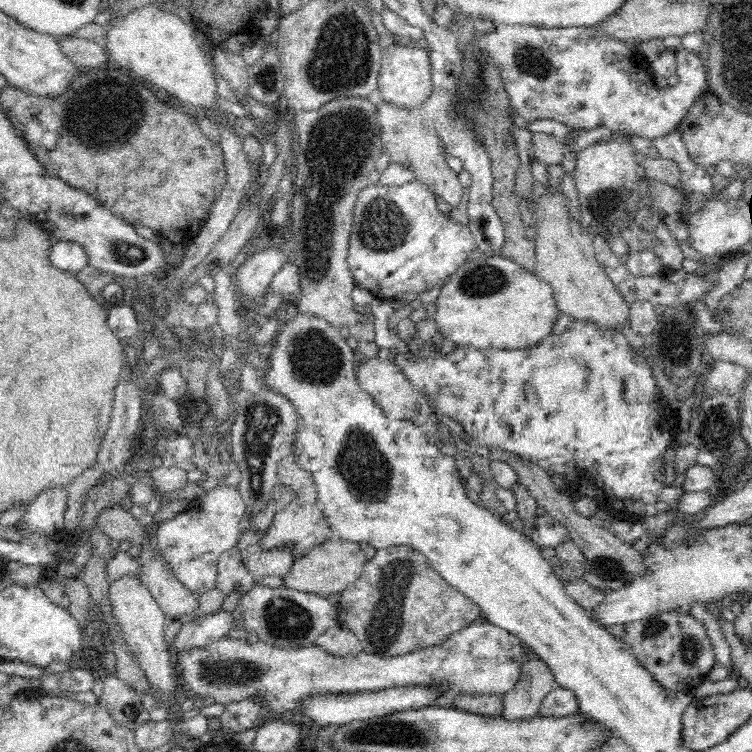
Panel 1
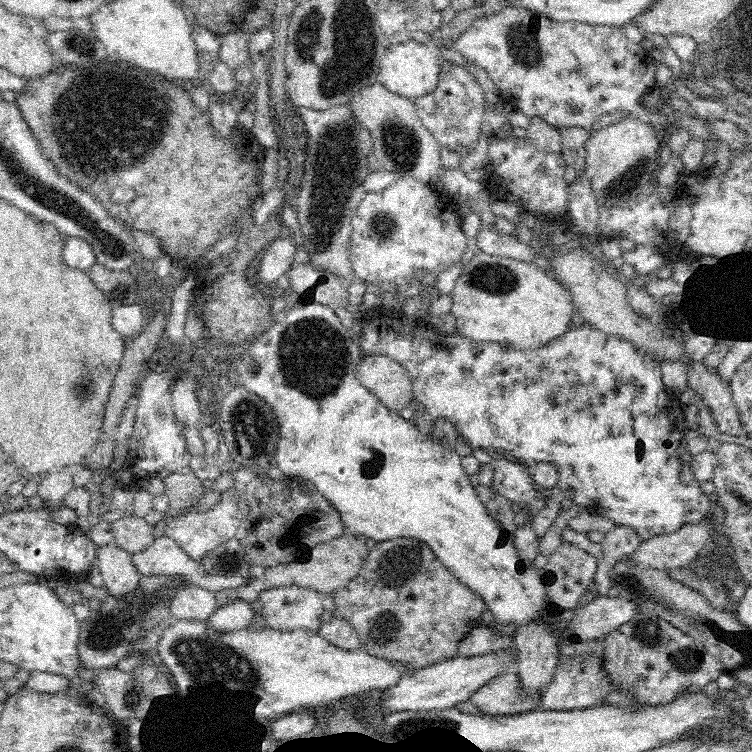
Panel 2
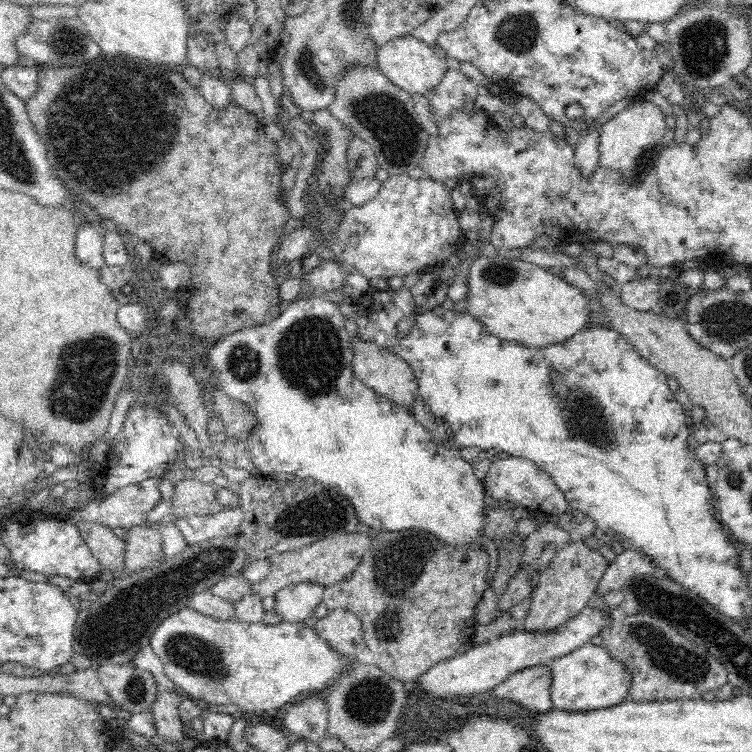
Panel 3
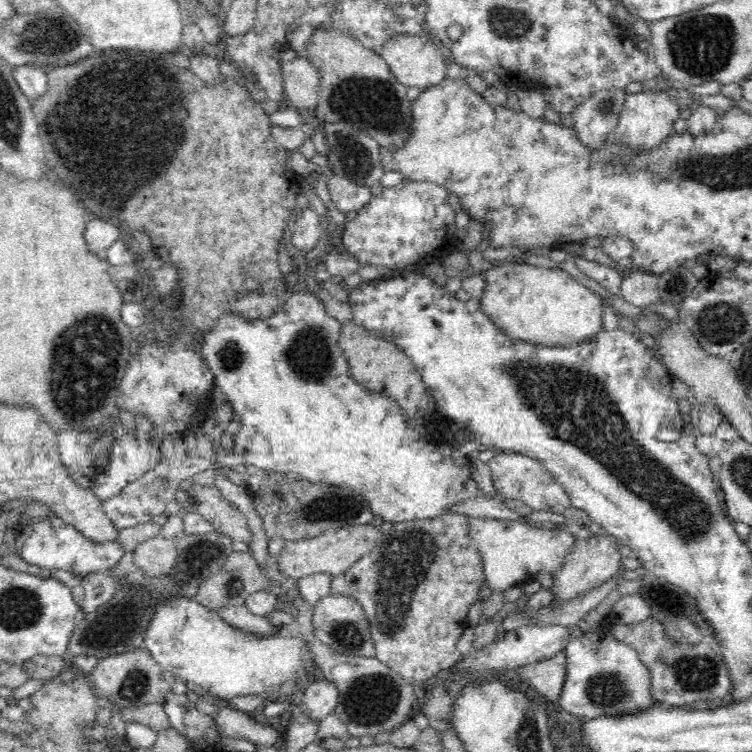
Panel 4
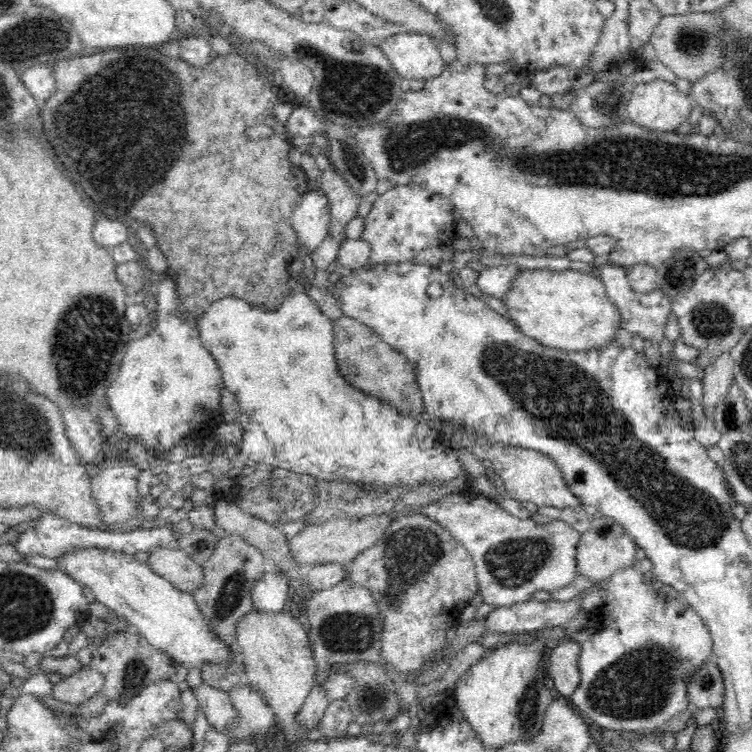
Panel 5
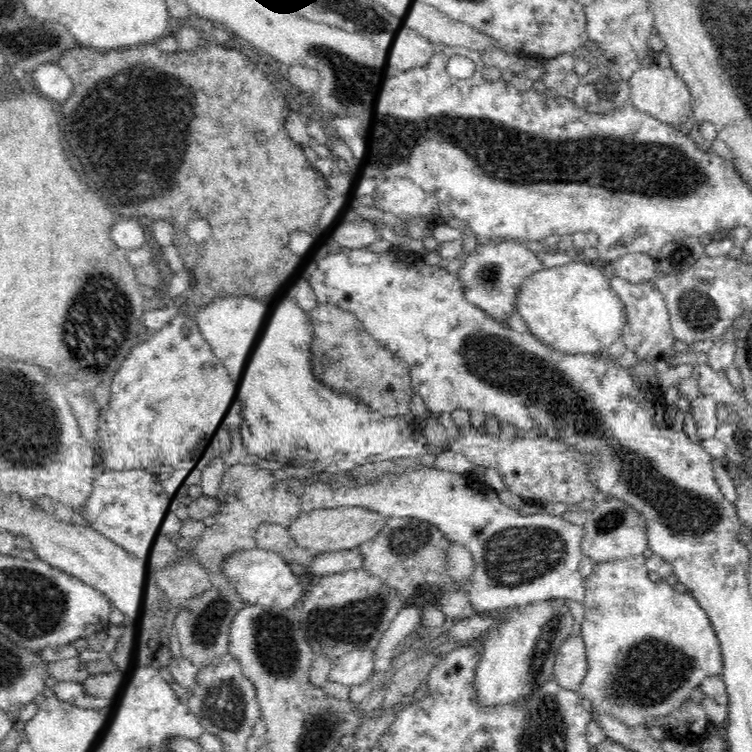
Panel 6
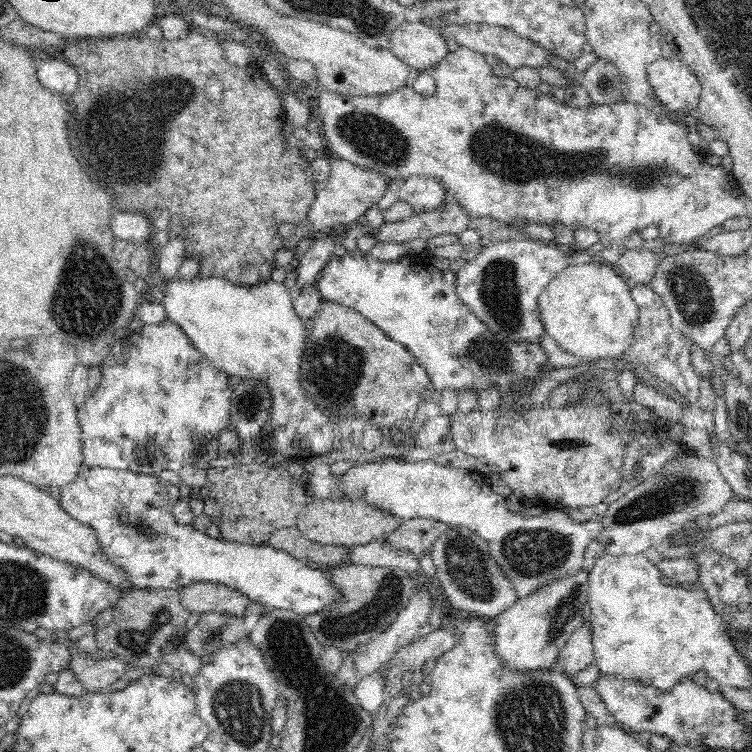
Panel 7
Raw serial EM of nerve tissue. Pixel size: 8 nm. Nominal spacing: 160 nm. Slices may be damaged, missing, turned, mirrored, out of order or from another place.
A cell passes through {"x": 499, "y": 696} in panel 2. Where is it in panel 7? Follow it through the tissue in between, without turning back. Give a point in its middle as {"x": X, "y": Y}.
{"x": 579, "y": 654}

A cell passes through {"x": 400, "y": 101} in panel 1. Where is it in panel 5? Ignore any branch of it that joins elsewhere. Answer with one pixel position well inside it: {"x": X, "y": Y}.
{"x": 417, "y": 58}

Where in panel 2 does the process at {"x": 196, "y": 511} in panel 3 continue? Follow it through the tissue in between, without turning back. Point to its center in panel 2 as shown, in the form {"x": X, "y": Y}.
{"x": 185, "y": 492}

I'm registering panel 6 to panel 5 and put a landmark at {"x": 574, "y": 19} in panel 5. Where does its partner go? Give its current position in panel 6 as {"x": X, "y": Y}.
{"x": 568, "y": 16}

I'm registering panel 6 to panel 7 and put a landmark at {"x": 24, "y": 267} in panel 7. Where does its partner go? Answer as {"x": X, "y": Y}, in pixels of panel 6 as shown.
{"x": 33, "y": 271}

